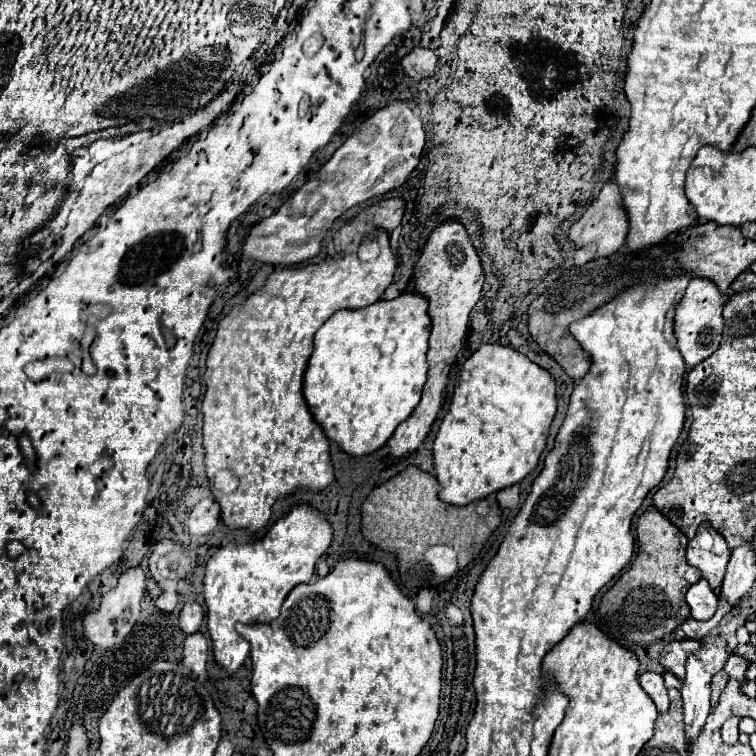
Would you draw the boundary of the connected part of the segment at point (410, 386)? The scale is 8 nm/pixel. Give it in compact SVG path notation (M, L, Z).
M401 293L397 299L391 301L377 301L365 309L355 309L355 311L337 311L313 337L313 353L307 361L307 369L303 375L303 397L307 401L307 407L313 415L313 419L323 427L325 435L329 441L337 443L345 453L353 455L353 457L363 457L369 455L373 451L377 451L379 447L383 447L387 443L387 439L393 435L393 431L397 429L399 423L403 423L413 409L417 407L419 399L421 399L421 389L427 381L427 363L425 363L425 353L427 353L427 339L429 339L429 331L431 331L431 319L427 315L427 299L417 295L417 293Z

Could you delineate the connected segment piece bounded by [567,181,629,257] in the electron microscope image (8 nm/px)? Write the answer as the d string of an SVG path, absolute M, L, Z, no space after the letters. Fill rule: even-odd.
M609 181L601 189L599 197L589 205L589 209L571 225L571 229L567 233L567 241L575 247L585 247L585 245L595 243L597 245L595 257L607 257L607 255L615 253L619 247L623 247L627 231L629 231L629 221L627 221L623 205L621 205L621 191L613 181Z

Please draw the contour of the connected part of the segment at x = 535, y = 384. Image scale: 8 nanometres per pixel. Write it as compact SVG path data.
M485 343L465 361L463 369L469 371L471 377L469 381L457 385L449 413L443 417L433 445L433 465L441 485L439 499L459 507L485 499L487 495L525 479L539 463L557 409L553 377L511 347Z

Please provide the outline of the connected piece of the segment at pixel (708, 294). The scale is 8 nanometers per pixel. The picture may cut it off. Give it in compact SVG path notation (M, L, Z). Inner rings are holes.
M691 279L681 303L677 305L675 313L675 335L677 335L677 349L681 351L685 363L689 367L699 365L705 361L713 351L717 351L721 343L721 333L723 333L723 307L731 295L717 291L715 283L711 279Z

